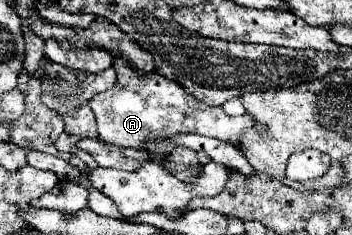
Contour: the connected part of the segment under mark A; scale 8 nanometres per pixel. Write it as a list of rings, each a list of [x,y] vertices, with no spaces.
[[[114,61],[114,69],[118,73],[118,81],[112,89],[98,93],[92,97],[90,107],[98,121],[98,133],[104,143],[118,147],[142,149],[148,141],[156,137],[174,137],[182,133],[198,133],[204,137],[214,137],[226,143],[240,145],[242,131],[252,127],[252,117],[230,117],[222,111],[222,107],[210,107],[188,91],[184,91],[178,83],[164,79],[160,73],[136,73],[126,61]]]

